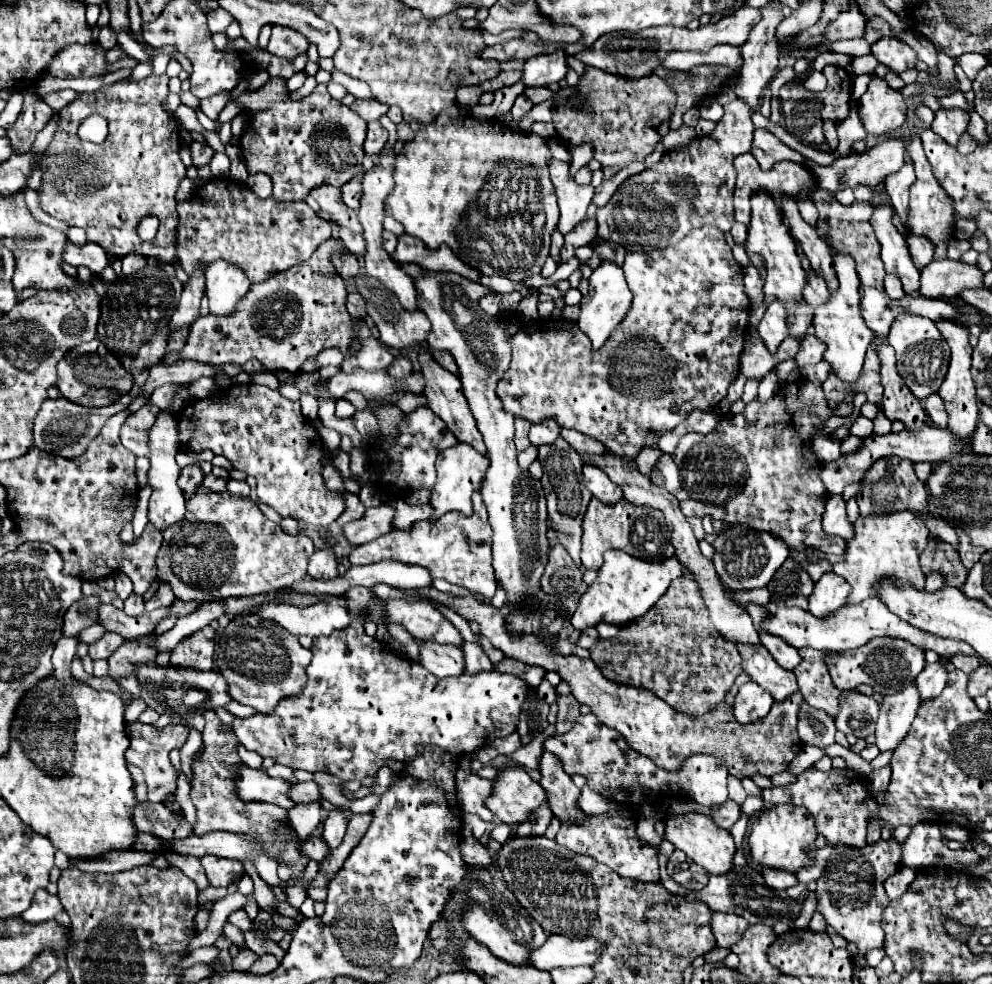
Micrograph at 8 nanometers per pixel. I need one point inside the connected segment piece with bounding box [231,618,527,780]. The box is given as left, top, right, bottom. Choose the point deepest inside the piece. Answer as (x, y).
(362, 704)

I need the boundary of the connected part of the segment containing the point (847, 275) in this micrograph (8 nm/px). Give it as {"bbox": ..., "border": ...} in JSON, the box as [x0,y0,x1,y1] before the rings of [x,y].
{"bbox":[813,248,875,382],"border":[[[831,248],[831,256],[833,256],[833,266],[835,266],[835,274],[839,280],[839,288],[829,296],[825,306],[815,310],[813,326],[815,326],[815,334],[827,344],[827,352],[823,358],[831,364],[831,370],[835,374],[839,374],[839,378],[843,378],[845,382],[855,382],[861,372],[867,346],[873,342],[875,334],[867,328],[867,324],[861,316],[859,276],[857,276],[853,258],[845,252],[837,252],[835,248]]]}

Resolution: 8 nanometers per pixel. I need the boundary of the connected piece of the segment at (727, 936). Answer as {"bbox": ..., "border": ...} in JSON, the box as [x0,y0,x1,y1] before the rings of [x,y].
{"bbox":[711,912,747,948],"border":[[[715,912],[711,916],[711,930],[713,930],[713,936],[717,938],[717,946],[731,948],[735,942],[739,942],[745,928],[747,928],[747,920],[735,914]]]}

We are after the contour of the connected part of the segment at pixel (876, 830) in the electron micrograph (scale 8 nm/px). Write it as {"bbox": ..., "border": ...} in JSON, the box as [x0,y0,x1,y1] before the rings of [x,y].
{"bbox":[867,818,881,844],"border":[[[871,818],[867,826],[867,843],[873,844],[879,839],[881,839],[881,821]]]}

